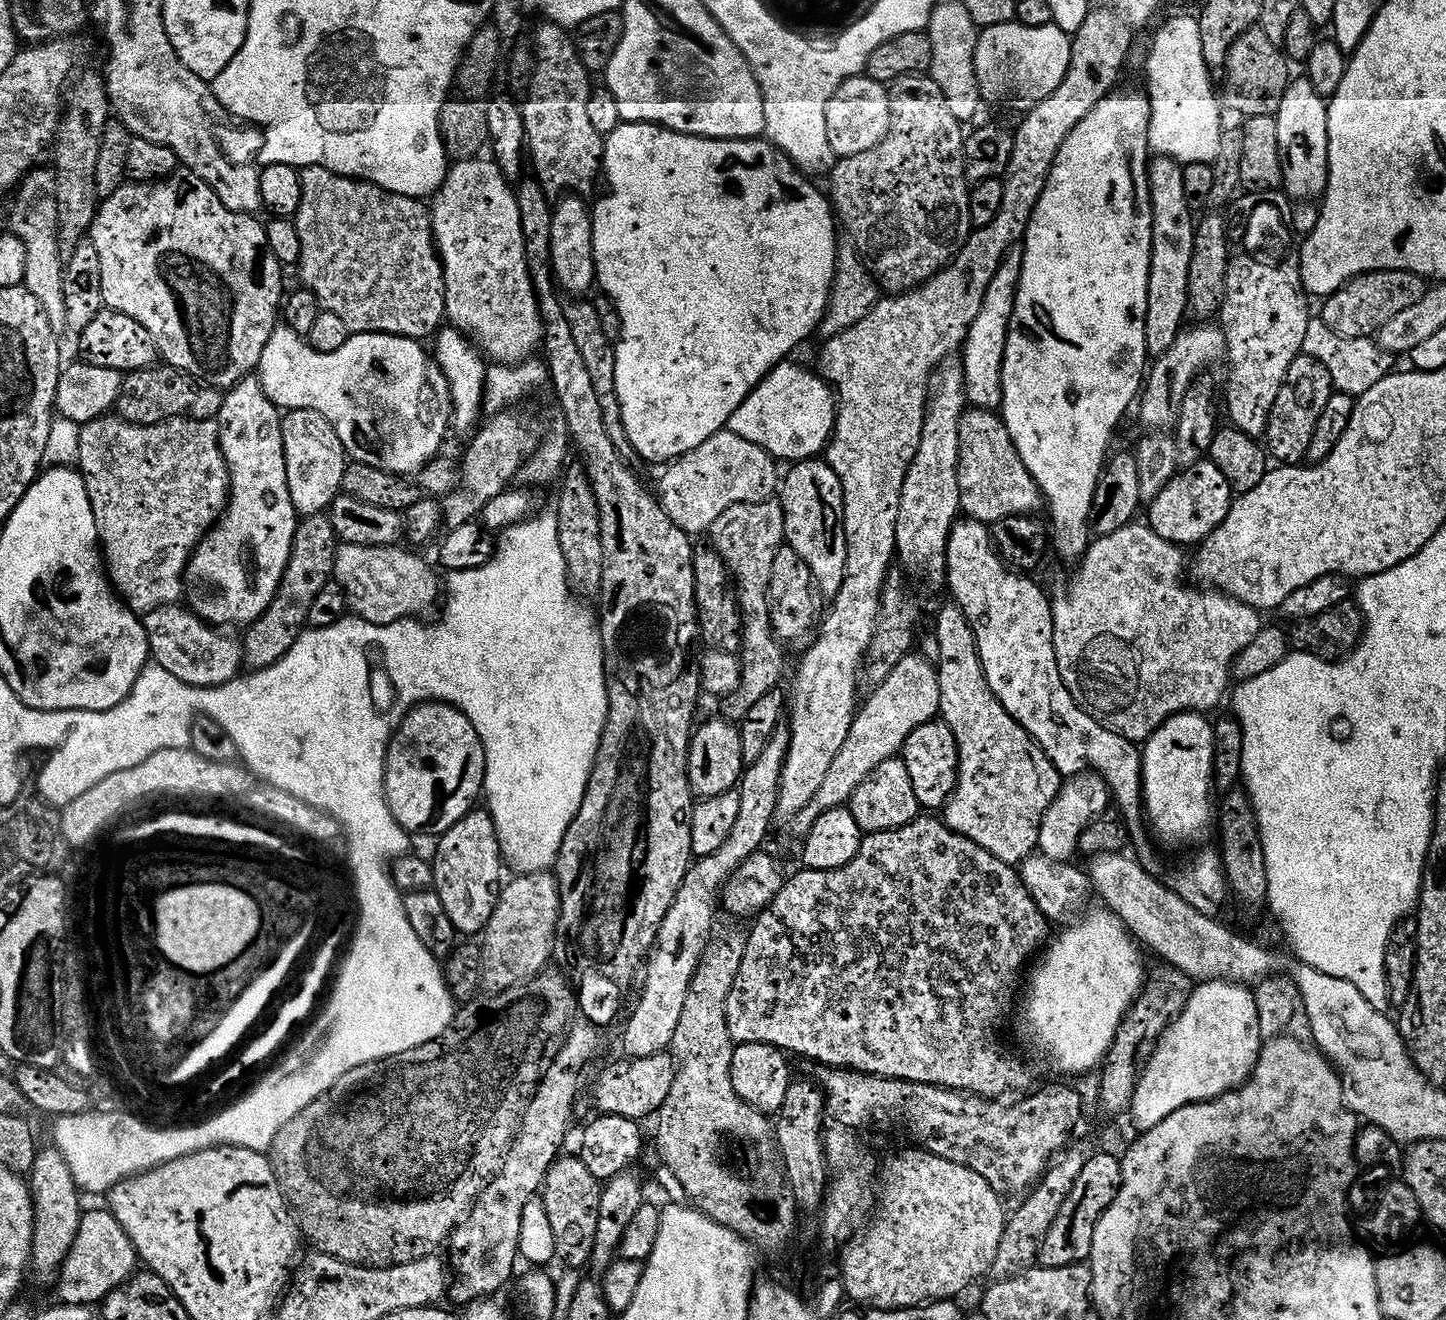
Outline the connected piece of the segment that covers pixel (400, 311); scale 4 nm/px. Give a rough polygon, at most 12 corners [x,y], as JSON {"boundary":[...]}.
{"boundary":[[299,173],[303,287],[351,335],[443,323],[428,208]]}

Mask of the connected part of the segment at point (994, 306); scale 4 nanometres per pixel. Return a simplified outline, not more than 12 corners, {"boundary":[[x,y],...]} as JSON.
{"boundary":[[1023,247],[991,273],[962,349],[963,391],[996,410]]}

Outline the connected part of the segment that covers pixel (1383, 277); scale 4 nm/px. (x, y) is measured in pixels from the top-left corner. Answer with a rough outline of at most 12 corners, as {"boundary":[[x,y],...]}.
{"boundary":[[1412,272],[1349,279],[1320,317],[1342,338],[1377,335],[1426,291]]}

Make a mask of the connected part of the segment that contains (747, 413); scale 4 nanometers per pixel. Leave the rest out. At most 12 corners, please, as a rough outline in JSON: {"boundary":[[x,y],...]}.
{"boundary":[[779,364],[727,431],[777,461],[819,457],[838,400],[819,375]]}

